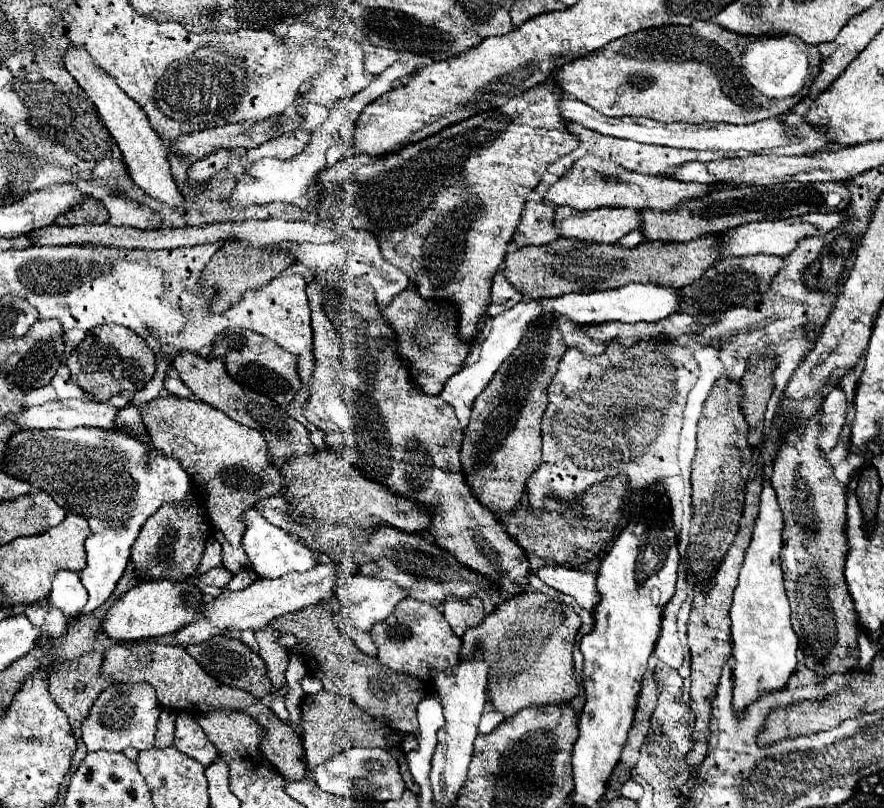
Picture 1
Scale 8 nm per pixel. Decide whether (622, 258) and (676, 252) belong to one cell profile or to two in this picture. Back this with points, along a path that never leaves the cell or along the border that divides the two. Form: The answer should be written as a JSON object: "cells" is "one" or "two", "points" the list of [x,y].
{"cells":"one","points":[[649,253]]}

